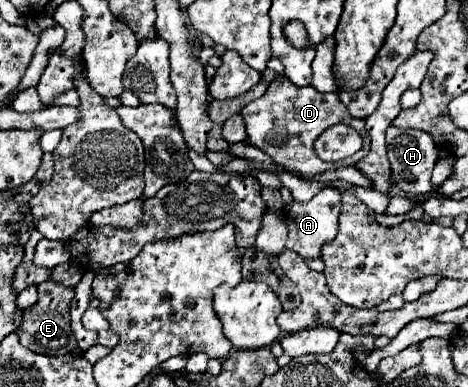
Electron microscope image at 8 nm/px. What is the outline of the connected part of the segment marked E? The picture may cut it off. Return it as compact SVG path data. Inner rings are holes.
M44 281L38 285L38 303L24 311L24 321L16 335L24 347L36 353L50 353L50 355L68 355L78 349L76 337L70 329L70 301L74 297L72 287L64 287L54 281Z

